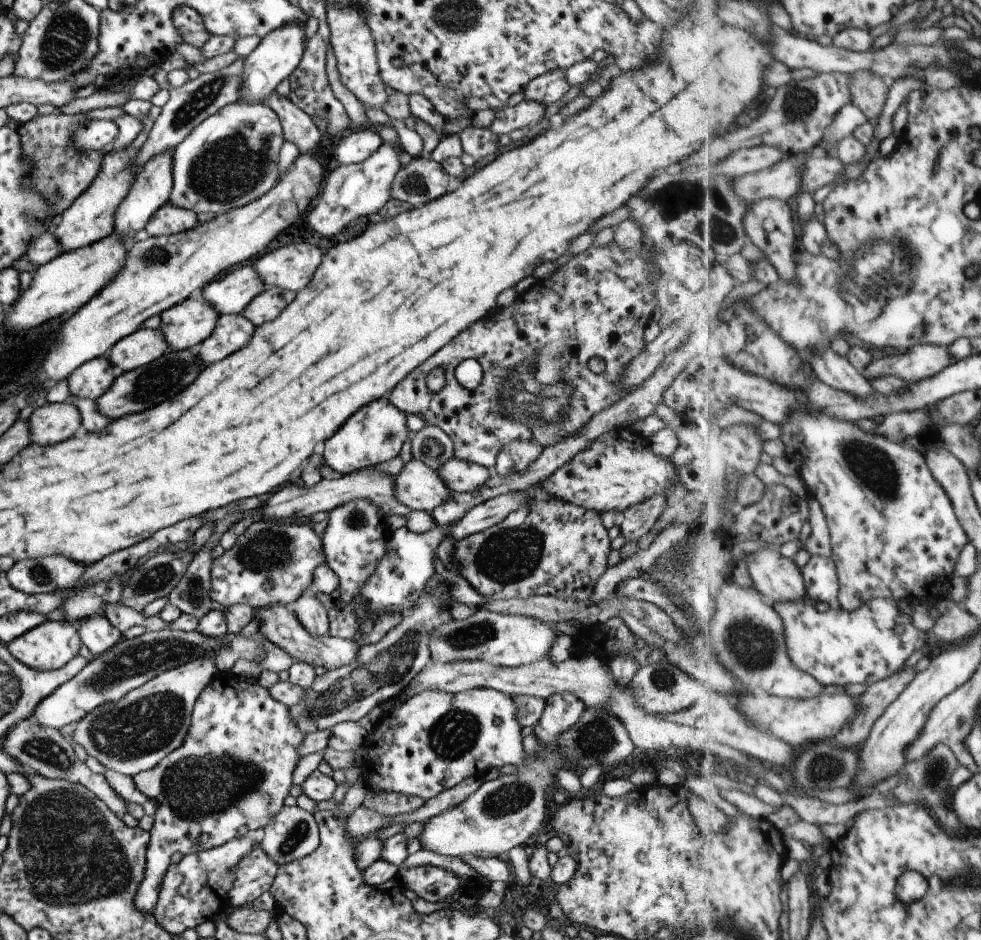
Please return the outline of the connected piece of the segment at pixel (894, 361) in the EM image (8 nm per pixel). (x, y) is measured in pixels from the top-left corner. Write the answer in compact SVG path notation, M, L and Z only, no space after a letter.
M921 345L898 356L875 360L868 368L866 377L874 381L881 377L896 376L904 378L909 384L922 383L939 376L953 363L954 353L950 347Z

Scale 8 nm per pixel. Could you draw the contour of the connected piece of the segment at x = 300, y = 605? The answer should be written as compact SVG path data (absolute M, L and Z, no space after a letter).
M310 588L304 592L292 605L292 612L302 627L312 637L326 637L329 634L327 611L316 599L316 592Z

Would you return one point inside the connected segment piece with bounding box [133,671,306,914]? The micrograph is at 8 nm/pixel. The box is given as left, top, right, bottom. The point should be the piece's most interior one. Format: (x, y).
(232, 773)

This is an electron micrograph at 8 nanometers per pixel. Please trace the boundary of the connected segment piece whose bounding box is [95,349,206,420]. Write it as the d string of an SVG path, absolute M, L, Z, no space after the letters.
M168 350L163 356L144 367L126 373L118 373L108 391L95 400L96 410L110 420L118 420L122 416L152 408L152 406L176 396L186 386L190 386L205 366L197 358L195 350Z

